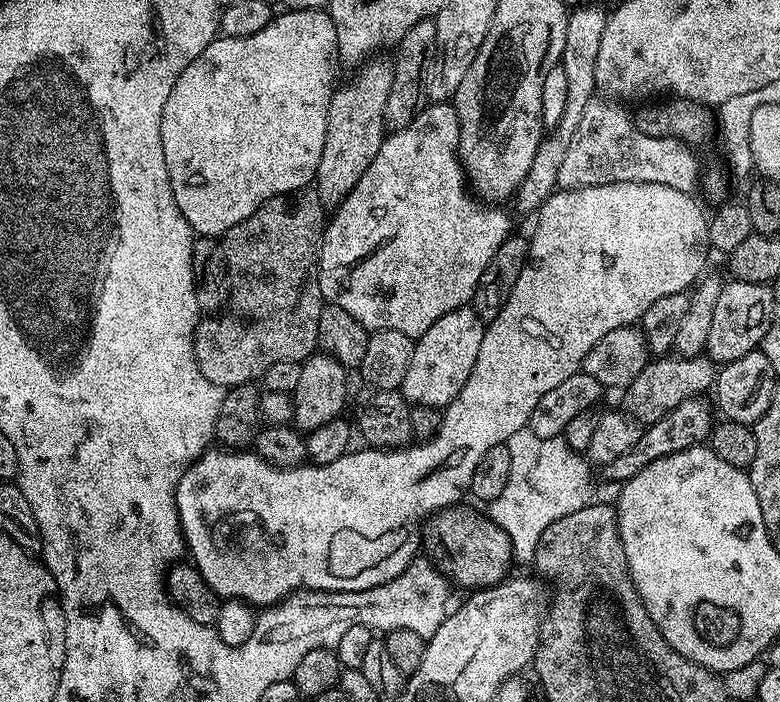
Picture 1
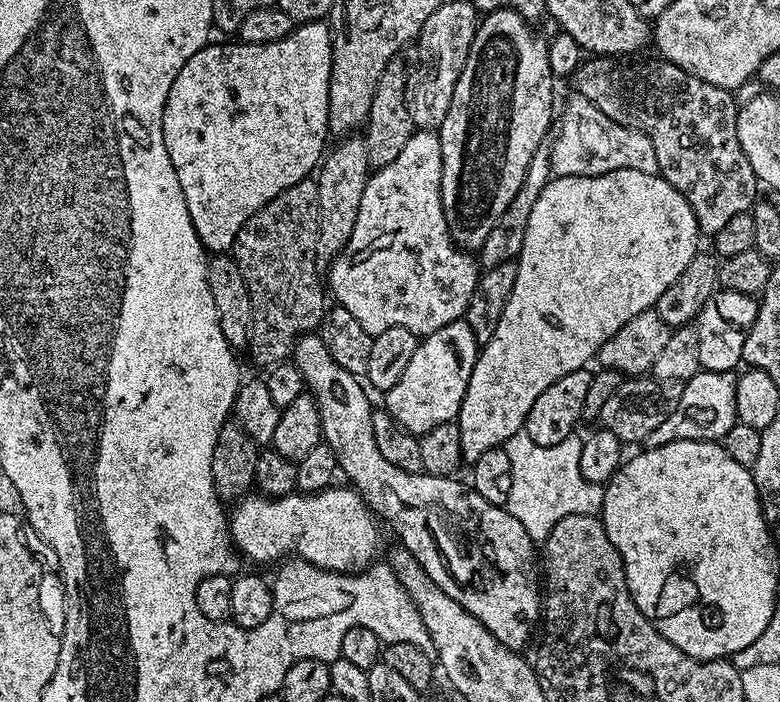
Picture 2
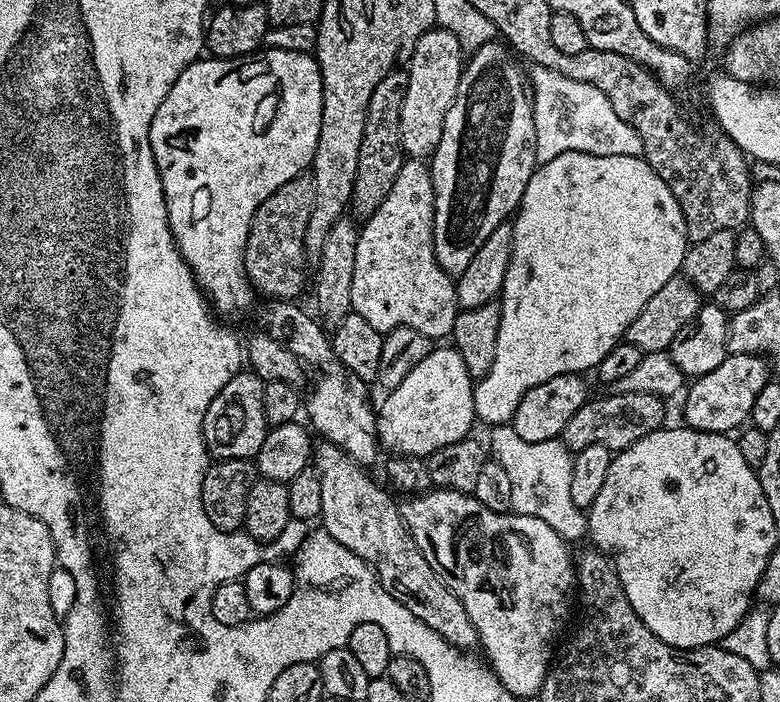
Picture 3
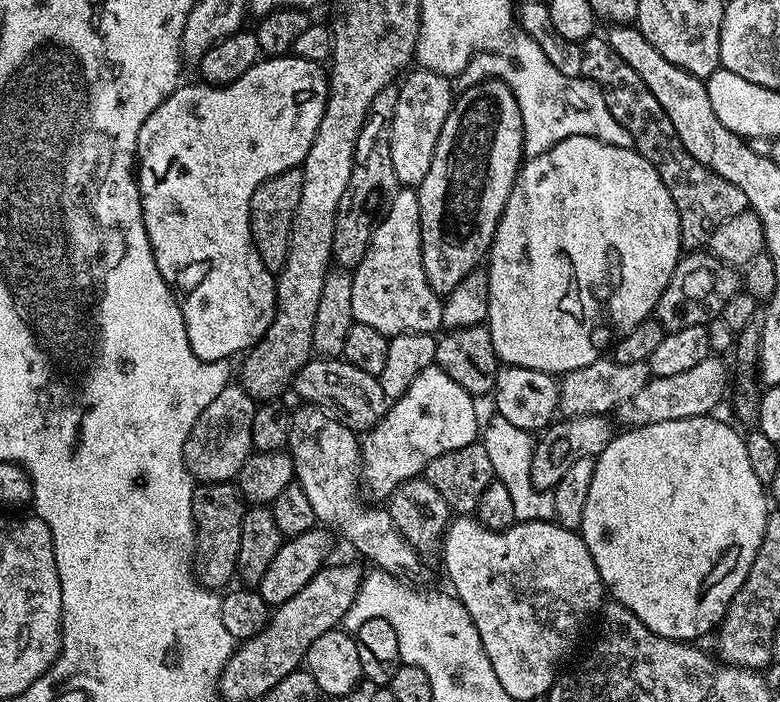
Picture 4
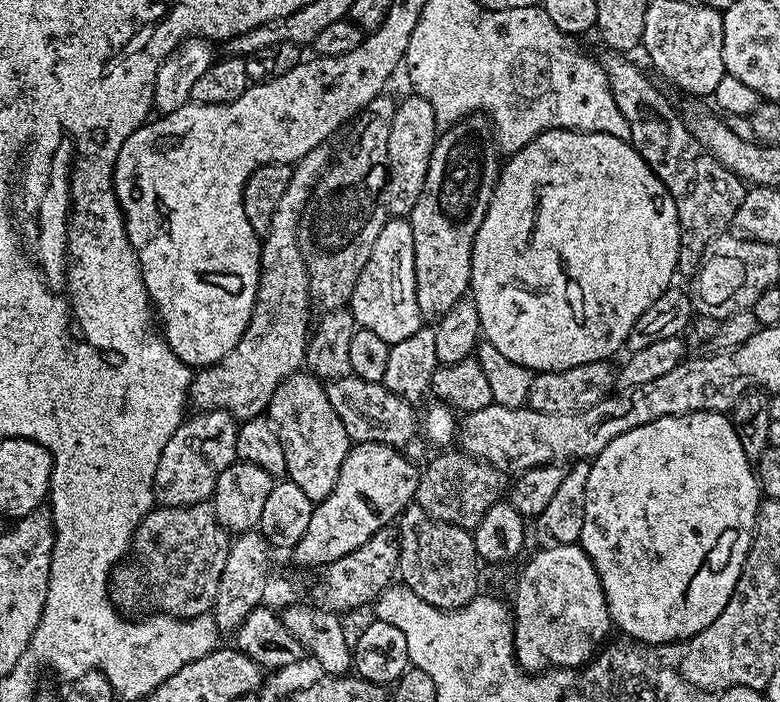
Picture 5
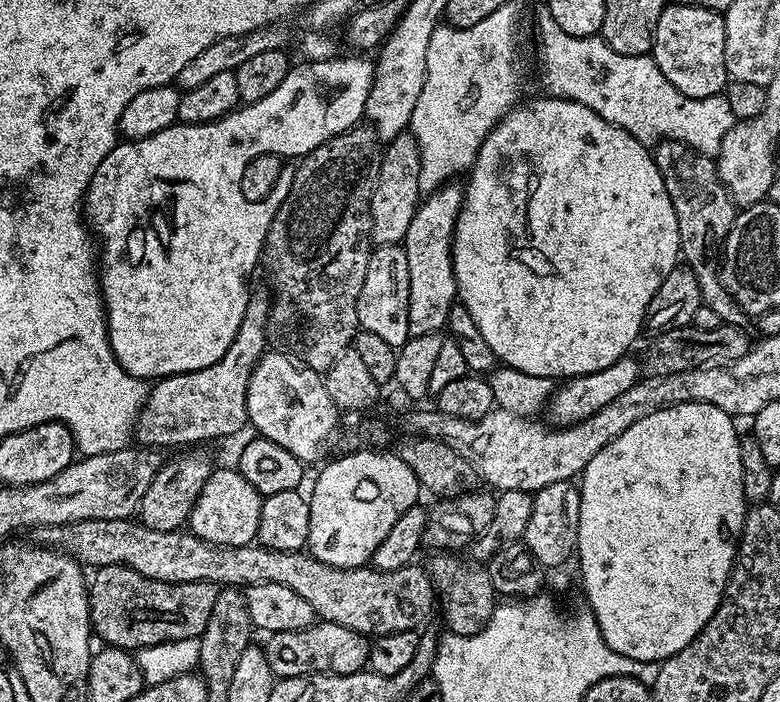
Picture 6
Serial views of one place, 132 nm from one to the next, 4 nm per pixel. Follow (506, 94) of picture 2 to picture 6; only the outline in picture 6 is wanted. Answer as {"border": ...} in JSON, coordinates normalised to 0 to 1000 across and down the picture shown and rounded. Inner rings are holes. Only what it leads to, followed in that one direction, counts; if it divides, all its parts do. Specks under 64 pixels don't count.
{"border":[[[573,259],[540,283],[531,311],[521,328],[515,352],[526,385],[526,430],[523,432],[524,479],[564,473],[574,460],[574,449],[586,432],[585,397],[579,377],[579,335],[595,286],[595,268]]]}

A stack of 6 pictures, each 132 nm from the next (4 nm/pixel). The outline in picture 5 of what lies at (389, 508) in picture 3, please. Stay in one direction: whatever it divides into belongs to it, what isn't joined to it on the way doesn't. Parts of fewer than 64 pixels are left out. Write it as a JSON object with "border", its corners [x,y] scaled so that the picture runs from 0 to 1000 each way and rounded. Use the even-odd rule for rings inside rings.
{"border":[[[379,528],[351,556],[341,591],[356,613],[364,637],[368,682],[378,687],[401,715],[417,712],[428,698],[428,687],[433,687],[438,658],[449,637],[444,607],[438,607],[438,595],[433,595],[428,578],[423,578],[419,551],[399,530]]]}

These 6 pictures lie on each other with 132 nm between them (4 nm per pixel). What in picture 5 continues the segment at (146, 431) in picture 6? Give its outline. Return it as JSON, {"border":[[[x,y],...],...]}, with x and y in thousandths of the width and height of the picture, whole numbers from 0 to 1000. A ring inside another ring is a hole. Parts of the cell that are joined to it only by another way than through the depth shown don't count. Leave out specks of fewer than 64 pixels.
{"border":[[[417,202],[403,208],[397,219],[392,219],[386,228],[378,229],[372,254],[372,265],[367,276],[356,288],[356,299],[351,299],[351,311],[346,316],[346,328],[336,338],[333,349],[333,406],[326,430],[326,442],[310,481],[305,481],[305,493],[290,504],[279,516],[268,519],[267,523],[255,526],[247,534],[244,554],[244,575],[247,583],[256,587],[292,587],[301,593],[304,600],[312,601],[336,593],[342,588],[346,567],[351,564],[351,556],[368,538],[386,526],[390,519],[390,500],[395,497],[397,462],[395,467],[395,437],[401,437],[400,413],[395,396],[395,380],[390,372],[391,362],[387,352],[387,340],[379,329],[385,325],[385,306],[391,306],[397,286],[405,272],[405,262],[410,258],[415,244],[428,226],[428,211],[424,204]]]}

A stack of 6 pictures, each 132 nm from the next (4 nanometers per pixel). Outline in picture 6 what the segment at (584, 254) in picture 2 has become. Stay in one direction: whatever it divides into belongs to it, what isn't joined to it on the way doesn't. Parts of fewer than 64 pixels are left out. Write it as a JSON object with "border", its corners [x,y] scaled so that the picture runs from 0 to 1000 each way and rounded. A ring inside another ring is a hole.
{"border":[[[706,134],[696,135],[673,148],[672,144],[663,147],[631,181],[631,189],[618,202],[597,251],[600,262],[595,268],[595,286],[579,335],[579,377],[588,432],[603,442],[603,453],[608,453],[618,481],[623,481],[642,520],[686,536],[732,538],[771,530],[806,506],[809,496],[805,494],[819,481],[821,467],[823,473],[827,466],[826,450],[831,444],[833,425],[838,425],[844,407],[849,407],[849,396],[854,396],[873,369],[869,311],[832,207],[818,202],[818,197],[808,192],[801,182],[777,174],[765,160],[741,145],[719,142]]]}

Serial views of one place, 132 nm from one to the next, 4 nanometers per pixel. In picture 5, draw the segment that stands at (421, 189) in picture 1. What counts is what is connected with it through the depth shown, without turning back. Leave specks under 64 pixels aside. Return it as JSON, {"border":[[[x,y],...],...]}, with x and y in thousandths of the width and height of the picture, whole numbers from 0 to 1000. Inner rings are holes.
{"border":[[[494,312],[490,333],[485,333],[479,356],[474,356],[474,373],[469,373],[454,407],[449,443],[460,466],[485,476],[485,481],[499,493],[526,481],[526,476],[541,464],[531,396],[531,328],[527,312]]]}

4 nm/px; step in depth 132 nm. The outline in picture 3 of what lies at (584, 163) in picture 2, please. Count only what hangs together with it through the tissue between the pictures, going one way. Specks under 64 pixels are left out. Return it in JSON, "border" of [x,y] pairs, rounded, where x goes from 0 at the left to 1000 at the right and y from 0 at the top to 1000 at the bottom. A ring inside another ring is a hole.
{"border":[[[683,95],[679,108],[679,135],[685,162],[687,192],[687,226],[692,234],[715,225],[727,217],[750,217],[763,222],[819,222],[823,218],[823,197],[803,174],[787,162],[782,140],[751,117],[736,117],[726,105],[715,105],[709,97]]]}

